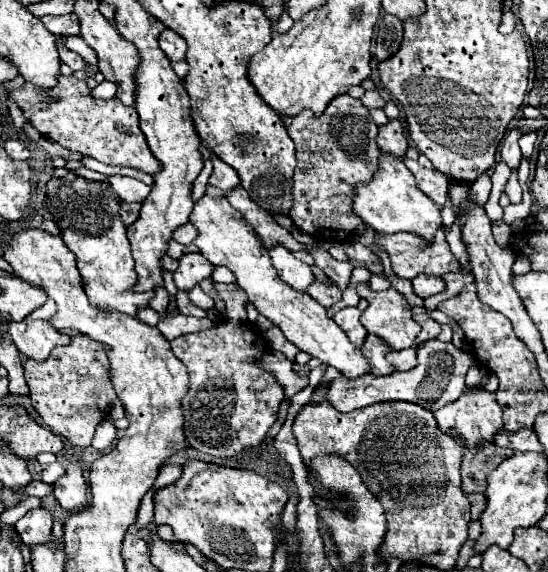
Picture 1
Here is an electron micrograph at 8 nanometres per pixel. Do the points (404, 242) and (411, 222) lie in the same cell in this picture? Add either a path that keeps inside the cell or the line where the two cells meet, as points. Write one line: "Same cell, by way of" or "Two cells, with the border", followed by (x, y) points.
Two cells, with the border (375, 232), (393, 235), (401, 232), (411, 233), (417, 238), (421, 248), (427, 248), (428, 245), (435, 241), (436, 233), (443, 227)

